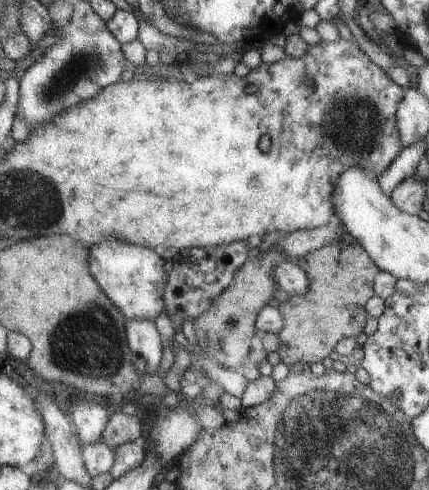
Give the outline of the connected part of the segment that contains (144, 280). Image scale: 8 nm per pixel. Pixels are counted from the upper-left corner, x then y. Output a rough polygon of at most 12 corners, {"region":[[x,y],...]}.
{"region":[[112,240],[90,269],[128,321],[166,313],[166,258]]}

